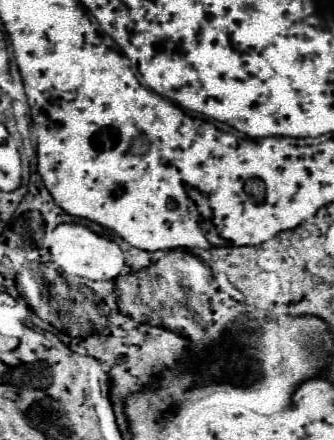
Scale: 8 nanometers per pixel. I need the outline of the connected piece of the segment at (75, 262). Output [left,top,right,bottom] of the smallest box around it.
[49,224,125,280]

